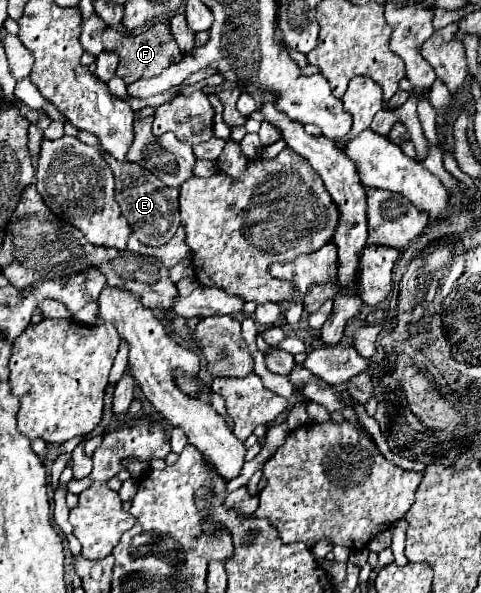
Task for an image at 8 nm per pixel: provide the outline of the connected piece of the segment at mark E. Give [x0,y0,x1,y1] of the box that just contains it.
[104,154,180,246]

